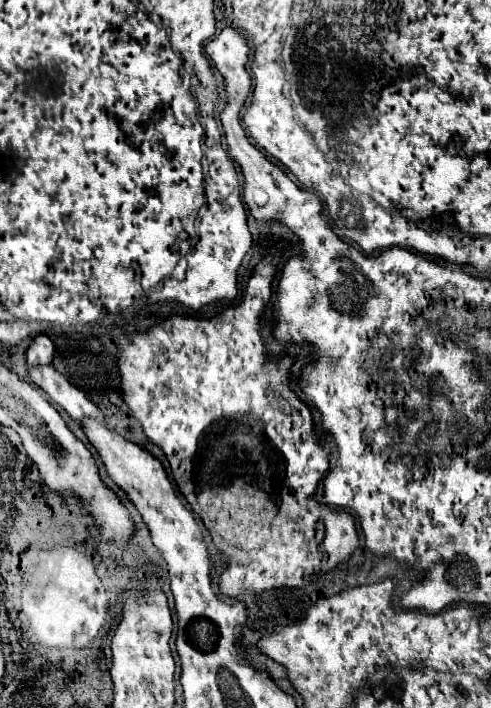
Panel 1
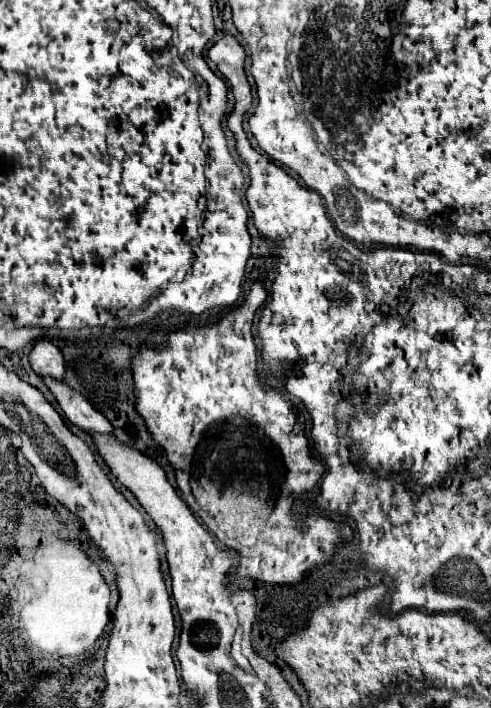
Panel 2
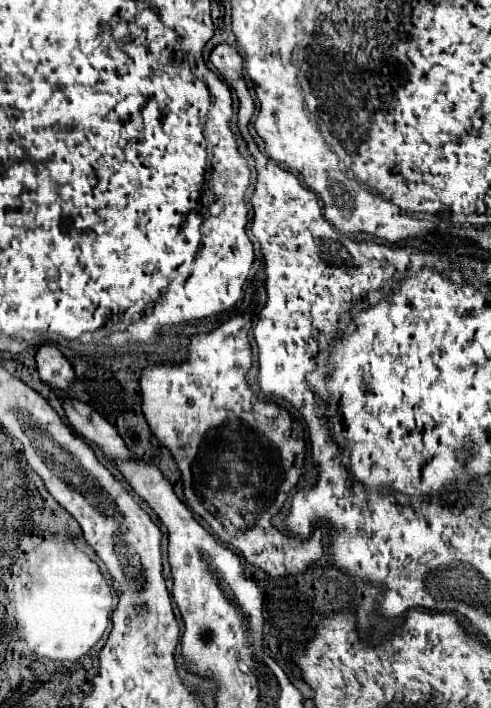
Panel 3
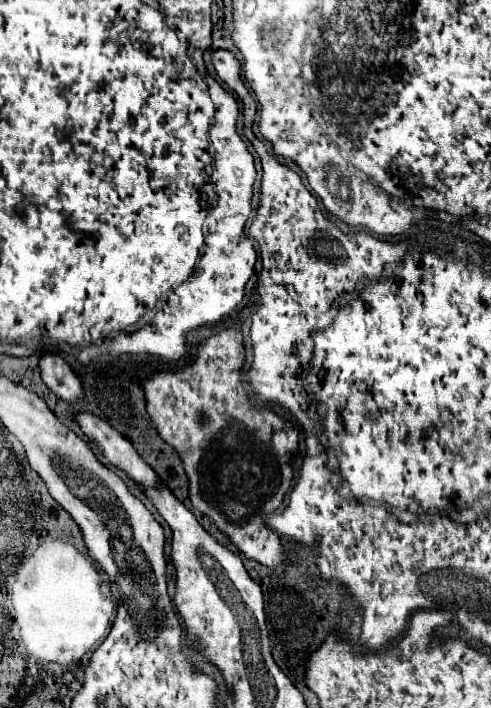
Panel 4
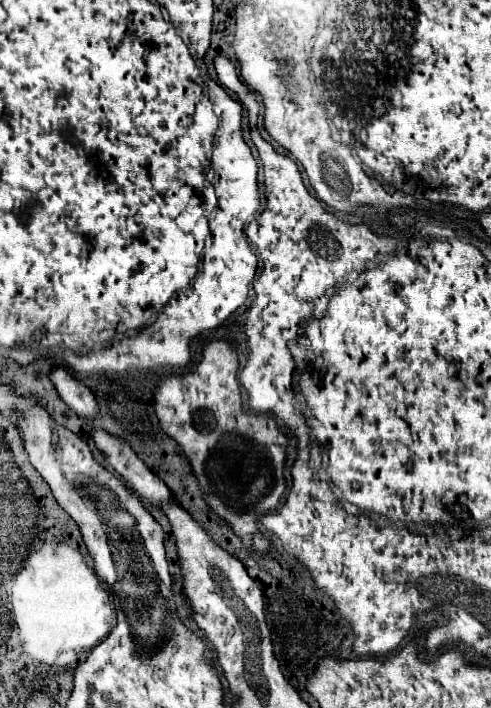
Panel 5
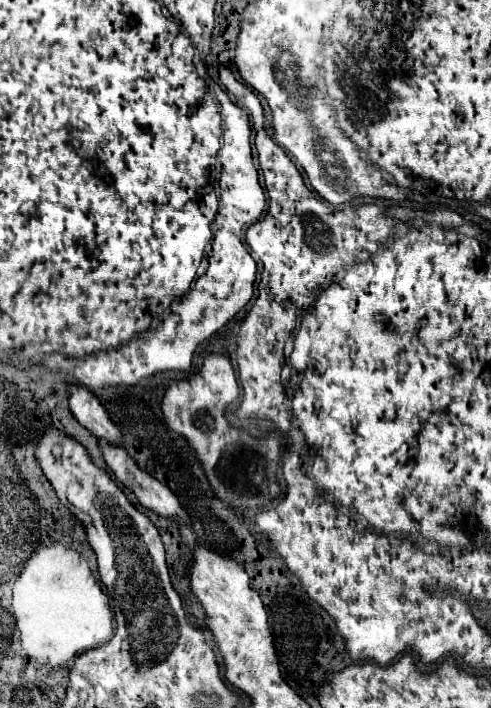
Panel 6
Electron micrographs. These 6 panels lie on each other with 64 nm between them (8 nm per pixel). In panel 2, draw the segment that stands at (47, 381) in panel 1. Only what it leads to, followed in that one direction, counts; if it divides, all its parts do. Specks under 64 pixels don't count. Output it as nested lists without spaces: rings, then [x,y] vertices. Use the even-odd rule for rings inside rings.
[[[44,376],[42,382],[48,386],[70,424],[88,434],[112,434],[112,424],[106,420],[106,416],[94,410],[94,406],[80,392],[72,390],[62,380],[52,380],[50,376]]]

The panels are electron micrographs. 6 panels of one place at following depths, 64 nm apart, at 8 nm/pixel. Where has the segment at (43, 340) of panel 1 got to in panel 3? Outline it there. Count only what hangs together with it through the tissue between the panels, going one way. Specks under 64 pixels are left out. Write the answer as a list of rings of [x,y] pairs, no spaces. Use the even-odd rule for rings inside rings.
[[[52,344],[40,346],[34,360],[42,382],[46,382],[50,388],[68,390],[72,386],[72,380],[74,380],[72,366],[56,346]]]

